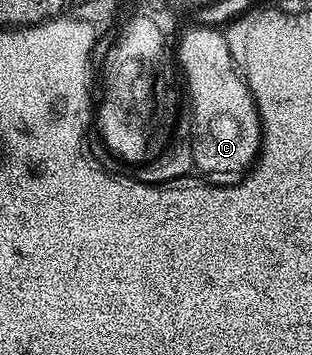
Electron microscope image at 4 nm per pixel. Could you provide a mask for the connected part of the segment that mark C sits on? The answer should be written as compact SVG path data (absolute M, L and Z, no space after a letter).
M202 72L200 74L200 114L206 118L204 128L200 130L200 154L202 154L202 172L209 183L217 182L220 186L232 186L243 183L245 174L252 169L260 152L260 139L262 137L262 127L260 125L260 113L256 107L256 102L252 99L252 93L248 90L248 84L239 73L230 72Z

